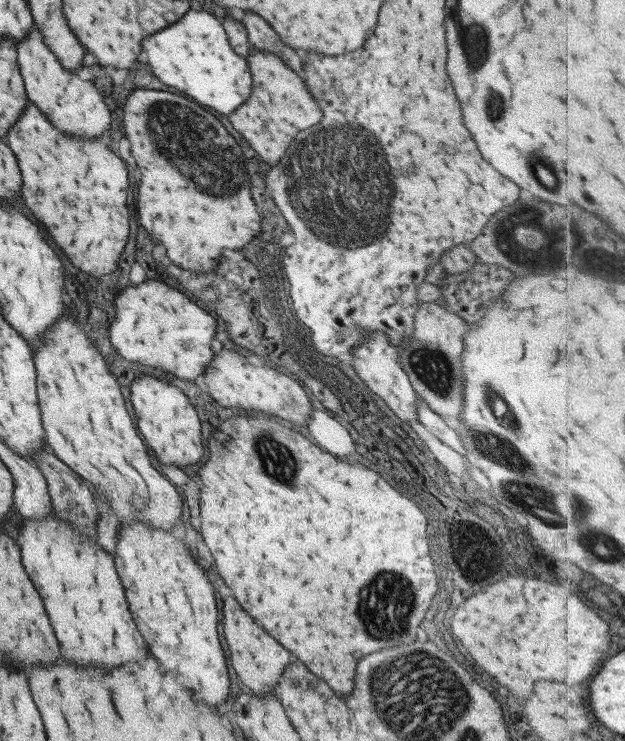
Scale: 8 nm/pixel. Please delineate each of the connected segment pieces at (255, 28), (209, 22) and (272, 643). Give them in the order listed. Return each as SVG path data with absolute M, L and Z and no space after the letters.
M246 12L242 20L244 20L244 26L246 26L246 30L248 30L248 40L250 40L252 46L256 46L256 48L260 48L260 50L274 52L274 54L280 56L280 60L284 60L294 72L300 72L298 76L304 78L304 74L302 74L302 60L290 62L290 58L292 58L294 52L278 38L278 34L276 34L258 14Z
M190 8L176 24L148 36L148 40L142 42L142 50L160 82L192 96L196 102L210 106L220 114L234 112L252 92L248 62L230 48L222 22L210 16L208 10L196 12Z
M232 596L226 598L222 614L224 614L224 624L222 624L224 640L232 650L230 658L236 674L242 678L242 684L248 686L253 694L268 694L280 680L282 672L286 670L290 662L290 652L286 652L286 648L282 648L272 636L268 636L260 626L256 626L254 620L240 608L240 604Z

